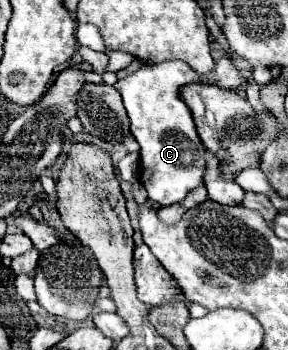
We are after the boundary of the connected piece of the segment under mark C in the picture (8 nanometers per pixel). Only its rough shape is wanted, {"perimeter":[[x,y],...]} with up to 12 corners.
{"perimeter":[[184,61],[142,65],[114,87],[140,143],[148,199],[172,205],[206,173],[180,89]]}

